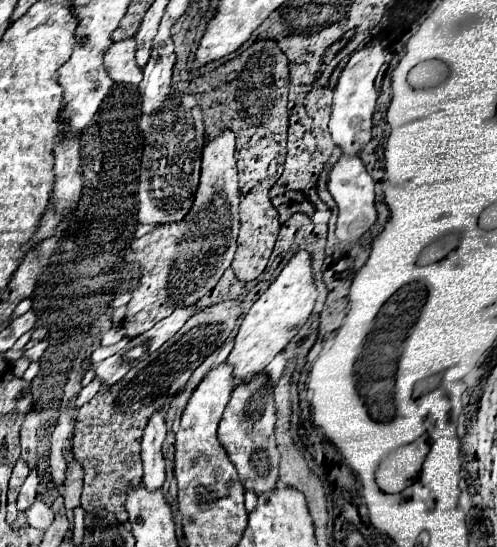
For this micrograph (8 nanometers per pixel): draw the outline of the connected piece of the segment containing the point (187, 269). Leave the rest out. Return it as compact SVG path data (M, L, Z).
M223 130L203 148L201 182L193 208L181 224L161 224L153 232L137 238L129 258L141 266L139 286L131 292L125 314L125 334L135 338L149 330L155 322L169 316L179 304L193 304L209 292L221 274L229 268L239 232L239 188L235 166L235 136Z

